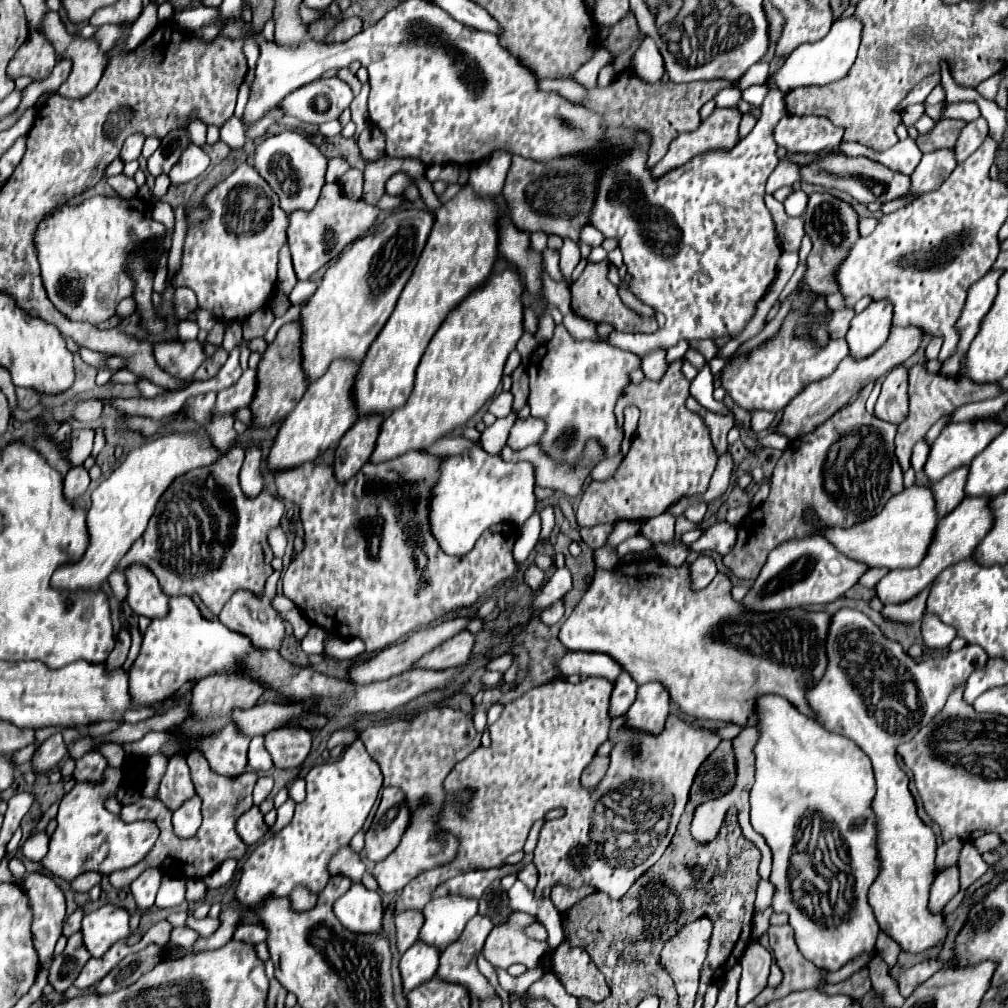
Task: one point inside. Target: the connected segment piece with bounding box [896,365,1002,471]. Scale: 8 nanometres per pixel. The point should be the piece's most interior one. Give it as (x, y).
(932, 396)

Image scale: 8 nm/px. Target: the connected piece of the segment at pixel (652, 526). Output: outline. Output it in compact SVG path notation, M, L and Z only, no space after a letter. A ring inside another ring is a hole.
M665 512L642 523L641 533L648 538L652 544L673 541L675 533L676 518L671 513Z

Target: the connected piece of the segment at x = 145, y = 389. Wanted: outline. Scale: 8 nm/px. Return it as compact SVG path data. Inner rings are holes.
M140 379L140 381L138 381L138 389L140 389L140 393L142 393L144 397L158 397L158 395L164 395L164 393L166 393L166 389L150 383L148 379Z

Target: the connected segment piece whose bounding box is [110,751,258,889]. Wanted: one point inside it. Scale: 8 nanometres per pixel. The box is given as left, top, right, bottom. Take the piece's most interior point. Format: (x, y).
(223, 800)

